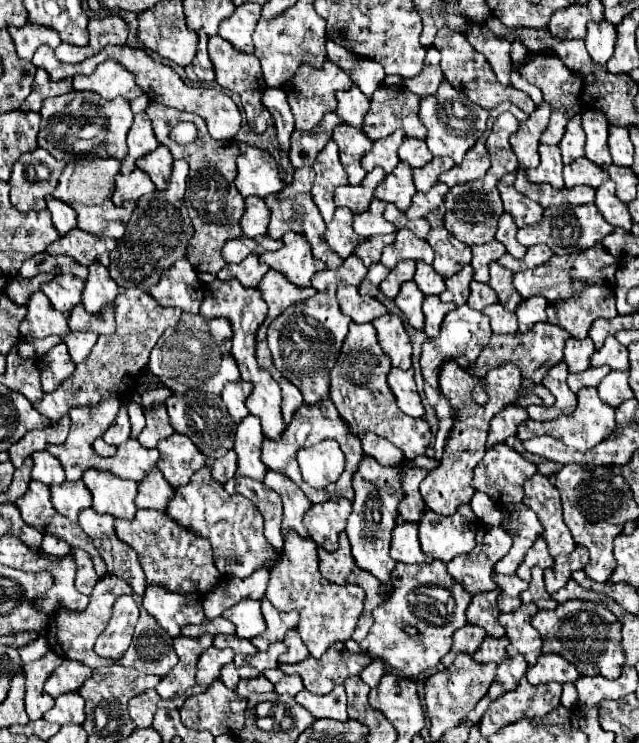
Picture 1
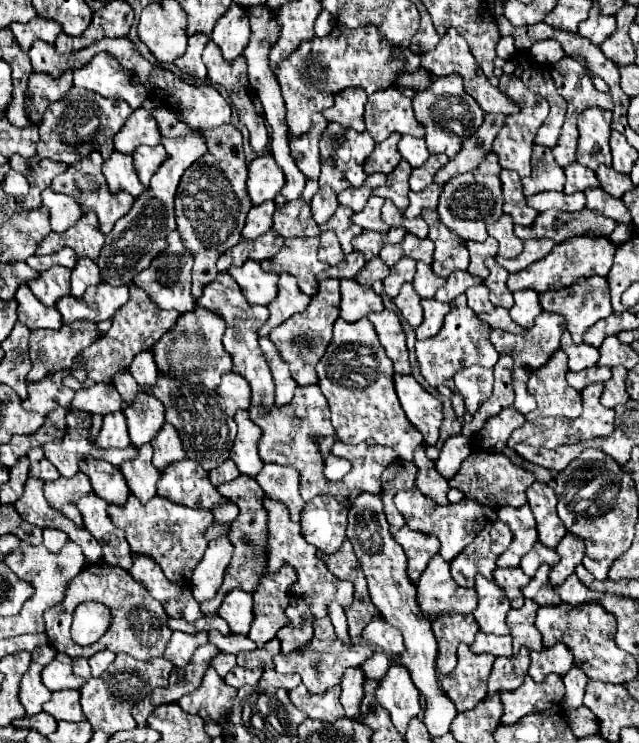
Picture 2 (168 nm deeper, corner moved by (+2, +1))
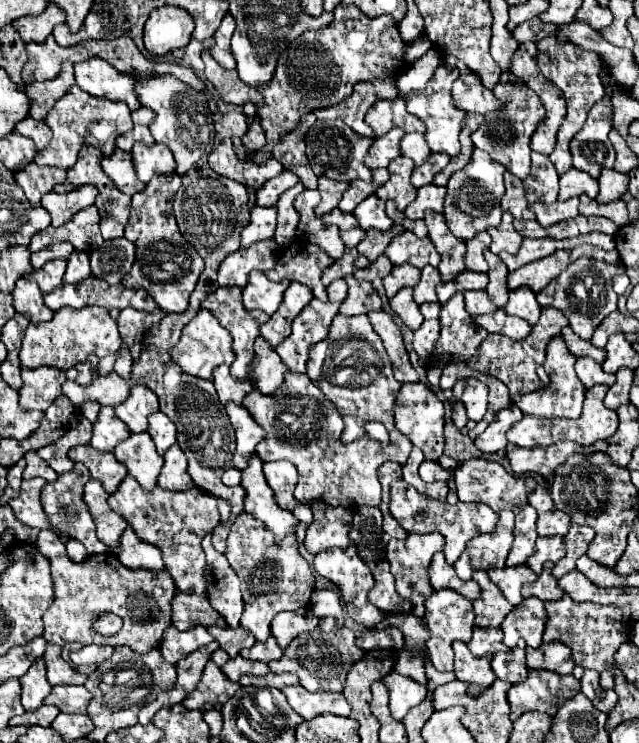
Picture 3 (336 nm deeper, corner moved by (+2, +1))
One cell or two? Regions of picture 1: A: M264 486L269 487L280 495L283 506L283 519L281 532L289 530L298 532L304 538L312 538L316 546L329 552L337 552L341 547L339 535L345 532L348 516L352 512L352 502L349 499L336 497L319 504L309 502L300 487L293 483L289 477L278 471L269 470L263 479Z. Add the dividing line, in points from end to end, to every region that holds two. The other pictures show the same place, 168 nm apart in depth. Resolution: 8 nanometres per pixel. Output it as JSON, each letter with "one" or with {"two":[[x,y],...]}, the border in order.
{"A":{"two":[[313,504],[302,517],[303,526],[309,537]]}}

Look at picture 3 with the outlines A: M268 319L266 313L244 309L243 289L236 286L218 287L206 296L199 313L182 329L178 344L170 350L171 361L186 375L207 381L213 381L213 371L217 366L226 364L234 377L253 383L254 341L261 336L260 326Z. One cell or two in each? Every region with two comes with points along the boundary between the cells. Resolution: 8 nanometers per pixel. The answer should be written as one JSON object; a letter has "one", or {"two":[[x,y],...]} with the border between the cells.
{"A":{"two":[[201,308],[207,309],[230,335],[234,358],[233,362],[229,365]]}}

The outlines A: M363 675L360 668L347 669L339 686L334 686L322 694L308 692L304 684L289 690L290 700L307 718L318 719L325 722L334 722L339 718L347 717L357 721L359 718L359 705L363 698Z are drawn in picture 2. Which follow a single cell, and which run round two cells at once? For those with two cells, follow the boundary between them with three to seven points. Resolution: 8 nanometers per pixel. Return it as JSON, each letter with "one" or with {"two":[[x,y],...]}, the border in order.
{"A":{"two":[[341,685],[339,701],[345,716]]}}

